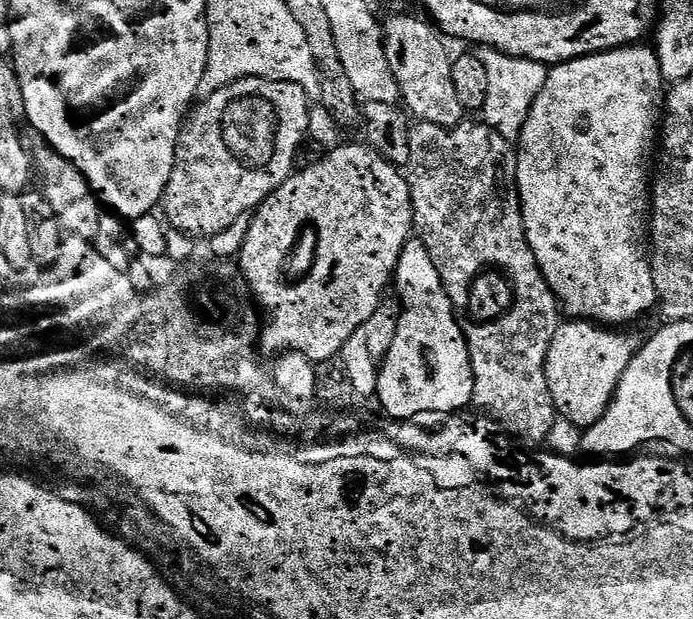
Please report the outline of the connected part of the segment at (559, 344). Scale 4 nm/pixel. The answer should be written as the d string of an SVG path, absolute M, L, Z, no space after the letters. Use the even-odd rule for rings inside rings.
M576 318L571 322L561 323L546 354L544 373L556 411L581 430L604 417L604 411L610 406L620 379L626 374L630 362L642 345L640 340L623 336L620 332L623 331L609 330L595 322Z

